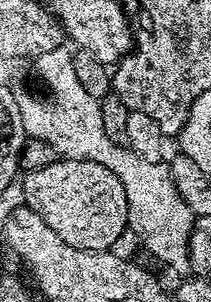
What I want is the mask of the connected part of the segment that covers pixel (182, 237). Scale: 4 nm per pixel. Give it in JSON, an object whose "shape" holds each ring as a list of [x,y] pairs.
{"shape":[[[67,46],[50,49],[50,53],[42,53],[34,60],[41,81],[52,94],[49,99],[43,99],[32,91],[16,91],[18,113],[22,113],[25,136],[52,145],[60,157],[106,165],[110,173],[120,178],[122,189],[126,189],[128,231],[136,234],[137,244],[155,255],[165,268],[173,267],[176,271],[187,272],[188,242],[194,216],[188,202],[176,188],[171,166],[164,161],[142,161],[142,157],[138,157],[138,153],[134,153],[131,147],[115,143],[106,137],[100,100],[90,97],[90,93],[82,89],[74,74],[73,52],[68,50]]]}

